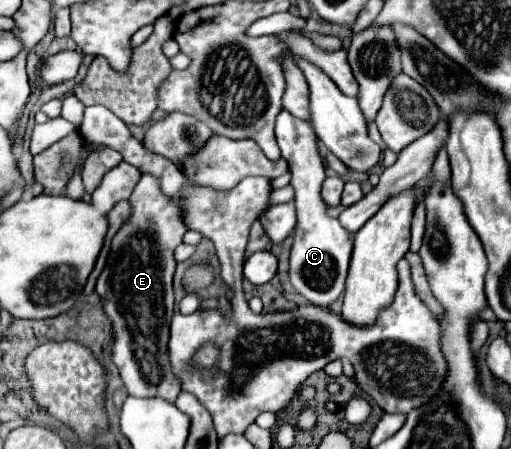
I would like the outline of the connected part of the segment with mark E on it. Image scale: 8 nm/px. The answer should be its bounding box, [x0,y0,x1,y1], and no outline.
[97,174,187,402]

